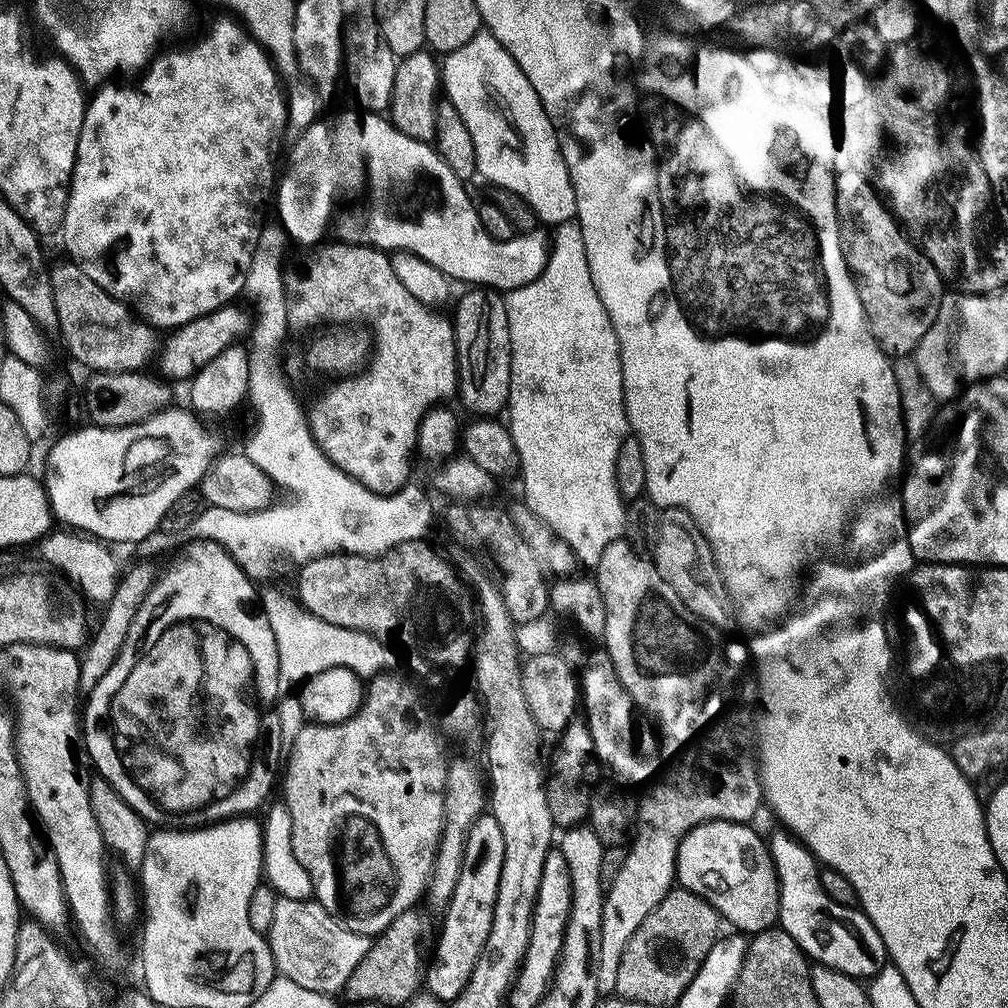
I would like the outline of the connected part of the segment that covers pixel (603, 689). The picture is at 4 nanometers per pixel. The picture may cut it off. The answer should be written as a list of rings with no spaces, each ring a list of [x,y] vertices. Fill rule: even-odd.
[[[606,650],[599,651],[587,657],[587,664],[579,677],[582,716],[590,730],[590,738],[594,738],[596,759],[618,779],[625,780],[620,781],[625,785],[647,785],[657,779],[662,768],[662,753],[657,733],[653,725],[638,711],[631,694],[620,681],[610,654]]]

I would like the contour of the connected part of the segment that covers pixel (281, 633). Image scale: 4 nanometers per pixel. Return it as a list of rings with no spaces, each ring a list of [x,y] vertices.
[[[265,587],[261,591],[261,607],[274,630],[275,644],[278,646],[279,718],[283,736],[282,754],[285,758],[291,756],[300,733],[306,727],[303,700],[305,684],[326,670],[344,668],[349,668],[351,672],[361,676],[361,679],[373,680],[391,671],[391,667],[398,662],[395,652],[383,641],[364,632],[330,626],[298,606],[295,599],[292,600],[288,600],[287,596],[276,588]]]

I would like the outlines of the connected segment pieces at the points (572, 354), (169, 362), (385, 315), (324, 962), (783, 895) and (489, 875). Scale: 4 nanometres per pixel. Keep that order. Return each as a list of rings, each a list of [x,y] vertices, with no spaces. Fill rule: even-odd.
[[[579,223],[561,224],[551,237],[552,253],[548,259],[546,270],[538,278],[538,282],[530,282],[530,286],[507,293],[508,313],[510,314],[510,338],[512,339],[512,399],[510,401],[511,434],[514,446],[520,455],[520,471],[524,478],[524,496],[529,508],[536,513],[539,520],[545,520],[548,526],[562,537],[576,552],[577,557],[592,556],[599,558],[614,541],[621,539],[629,527],[628,508],[624,496],[618,486],[618,450],[622,450],[622,442],[629,439],[628,411],[624,401],[624,371],[622,370],[622,354],[618,334],[610,322],[610,314],[606,314],[606,306],[602,306],[602,298],[598,298],[598,290],[594,286],[594,278],[590,274],[590,262],[586,254],[586,242]]]
[[[229,306],[219,308],[217,312],[211,312],[208,316],[198,318],[193,324],[187,324],[184,328],[177,328],[171,333],[169,340],[163,341],[158,353],[159,375],[165,381],[177,382],[176,380],[191,381],[197,372],[209,366],[214,358],[218,358],[227,348],[239,345],[251,333],[253,317],[249,309]],[[244,336],[244,339],[242,339]]]
[[[328,242],[323,246],[317,247],[304,260],[304,265],[297,270],[296,276],[289,275],[287,277],[287,293],[289,322],[293,329],[312,328],[315,324],[320,324],[323,320],[332,320],[335,316],[376,316],[372,320],[371,327],[374,329],[374,355],[371,357],[370,363],[359,374],[351,378],[341,379],[336,382],[329,392],[324,392],[312,404],[312,409],[307,409],[307,420],[309,428],[318,446],[329,456],[329,460],[335,466],[340,467],[350,478],[356,479],[362,486],[368,487],[370,490],[377,492],[379,495],[393,496],[408,486],[413,479],[412,476],[412,455],[417,455],[417,444],[419,442],[419,430],[423,424],[429,411],[434,408],[447,405],[448,399],[457,395],[460,386],[460,364],[456,361],[458,358],[458,346],[456,345],[456,326],[451,319],[448,320],[435,308],[427,308],[422,302],[418,302],[418,298],[414,298],[414,294],[410,294],[410,290],[406,290],[406,286],[402,286],[402,282],[398,279],[398,274],[394,274],[394,266],[392,265],[392,256],[389,253],[381,252],[379,248],[371,247],[367,244],[345,244],[343,242]]]
[[[279,897],[268,941],[274,954],[277,973],[306,990],[324,995],[341,993],[360,963],[365,960],[373,939],[356,934],[333,920],[315,900],[296,901]]]
[[[779,830],[773,837],[769,837],[769,848],[772,861],[775,862],[776,873],[779,876],[780,886],[780,919],[779,925],[790,934],[805,952],[805,955],[816,964],[826,965],[836,969],[839,973],[859,980],[875,979],[883,968],[889,963],[888,951],[882,936],[877,928],[870,922],[862,910],[844,907],[830,899],[821,884],[821,867],[819,861],[807,847],[786,830]]]
[[[491,814],[481,816],[480,821],[473,826],[468,835],[458,886],[450,898],[449,904],[452,905],[444,916],[444,929],[441,932],[439,929],[432,965],[429,963],[426,968],[427,991],[441,1002],[457,1000],[462,990],[466,990],[482,958],[482,950],[486,950],[486,942],[494,926],[494,910],[498,902],[498,890],[505,858],[506,838],[502,838],[502,826]]]

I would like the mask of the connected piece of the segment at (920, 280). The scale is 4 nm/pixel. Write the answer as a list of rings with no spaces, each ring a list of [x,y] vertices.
[[[845,167],[836,178],[836,209],[840,223],[840,241],[844,247],[844,257],[852,277],[856,279],[856,289],[862,298],[862,306],[866,310],[866,318],[874,338],[880,349],[888,355],[888,359],[897,362],[915,357],[918,346],[926,334],[930,334],[930,326],[938,318],[938,310],[946,295],[944,279],[934,270],[920,249],[908,239],[903,228],[896,222],[895,216],[888,210],[888,205],[880,198],[853,168]]]

